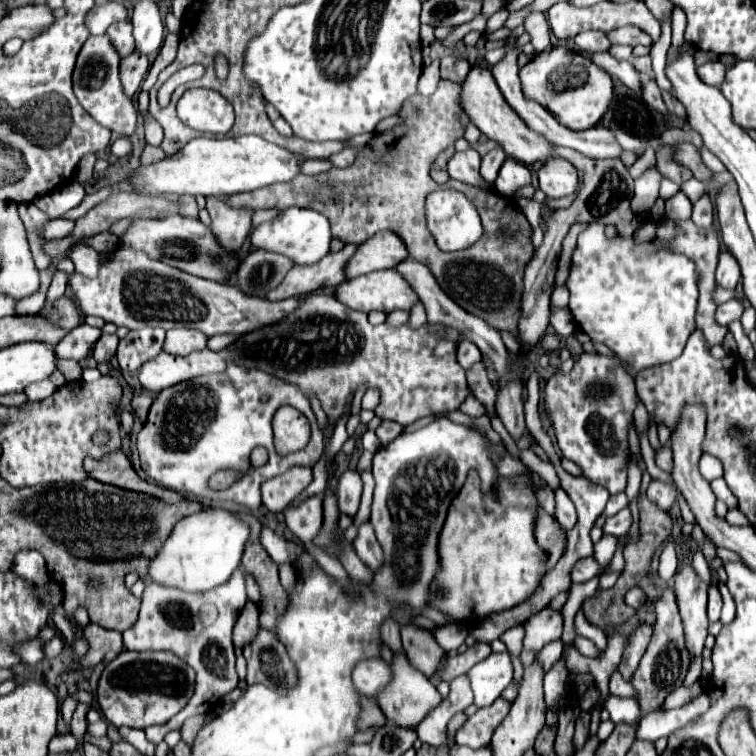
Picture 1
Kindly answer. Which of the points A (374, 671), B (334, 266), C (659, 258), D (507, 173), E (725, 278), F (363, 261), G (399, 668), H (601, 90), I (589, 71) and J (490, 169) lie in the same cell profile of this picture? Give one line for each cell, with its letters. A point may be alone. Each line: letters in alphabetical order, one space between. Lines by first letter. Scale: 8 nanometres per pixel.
A
B
C
D
E
F
G
H I
J

